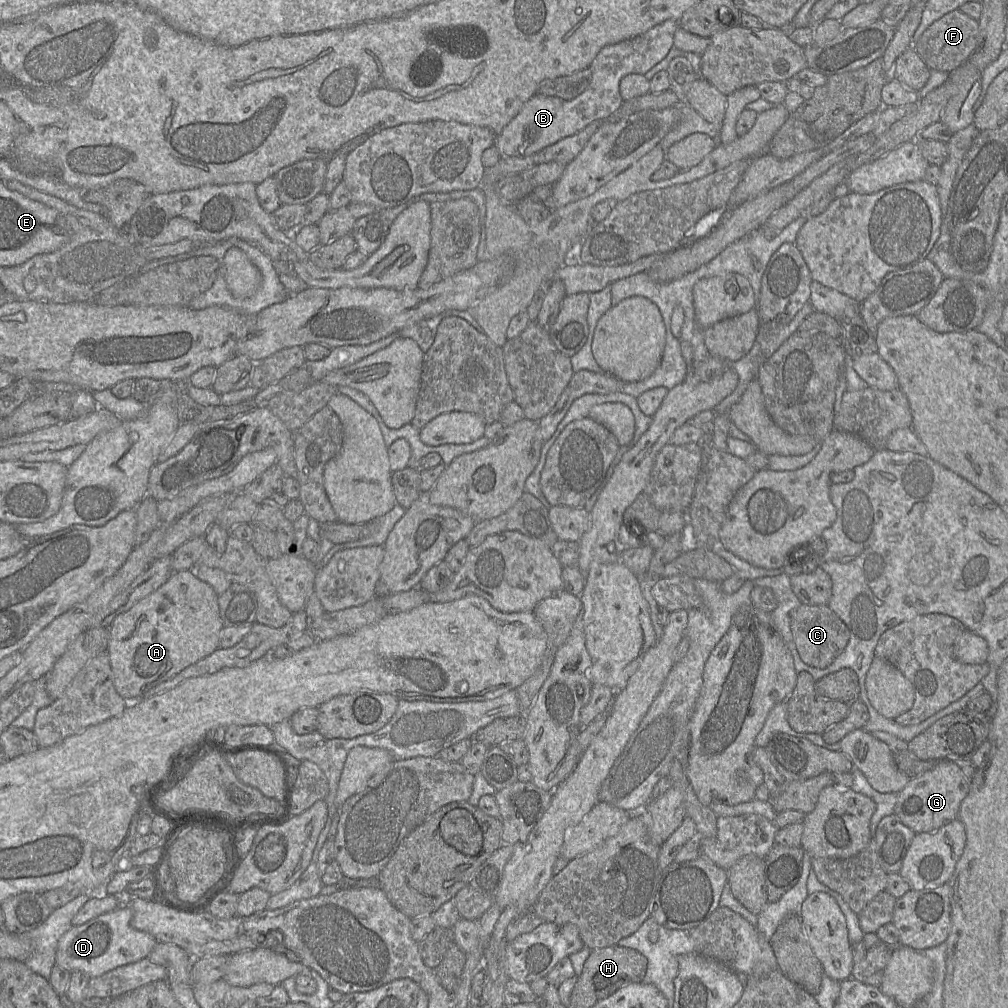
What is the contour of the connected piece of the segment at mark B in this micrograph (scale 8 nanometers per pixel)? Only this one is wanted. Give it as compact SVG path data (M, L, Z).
M668 19L641 35L603 47L589 67L592 73L589 85L574 99L564 100L541 94L531 97L502 132L496 135L494 146L501 157L532 156L545 147L578 133L594 121L606 120L623 103L619 91L620 80L632 73L644 75L663 60L673 46L678 26L679 21Z

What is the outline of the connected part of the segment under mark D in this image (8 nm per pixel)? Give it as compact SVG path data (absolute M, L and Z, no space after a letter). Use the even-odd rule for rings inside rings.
M129 906L117 907L82 925L72 926L58 941L55 964L70 972L84 972L91 978L148 957L157 940L151 934L135 929L131 925L132 918L133 911Z

